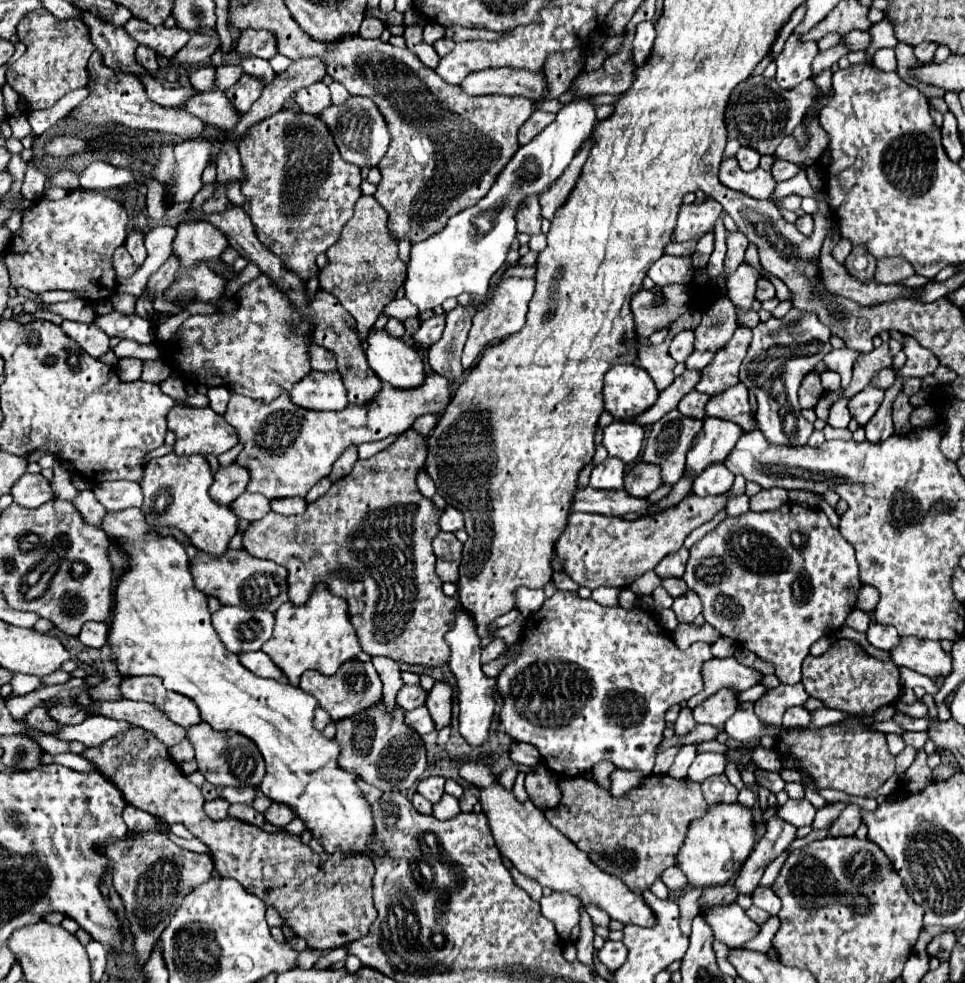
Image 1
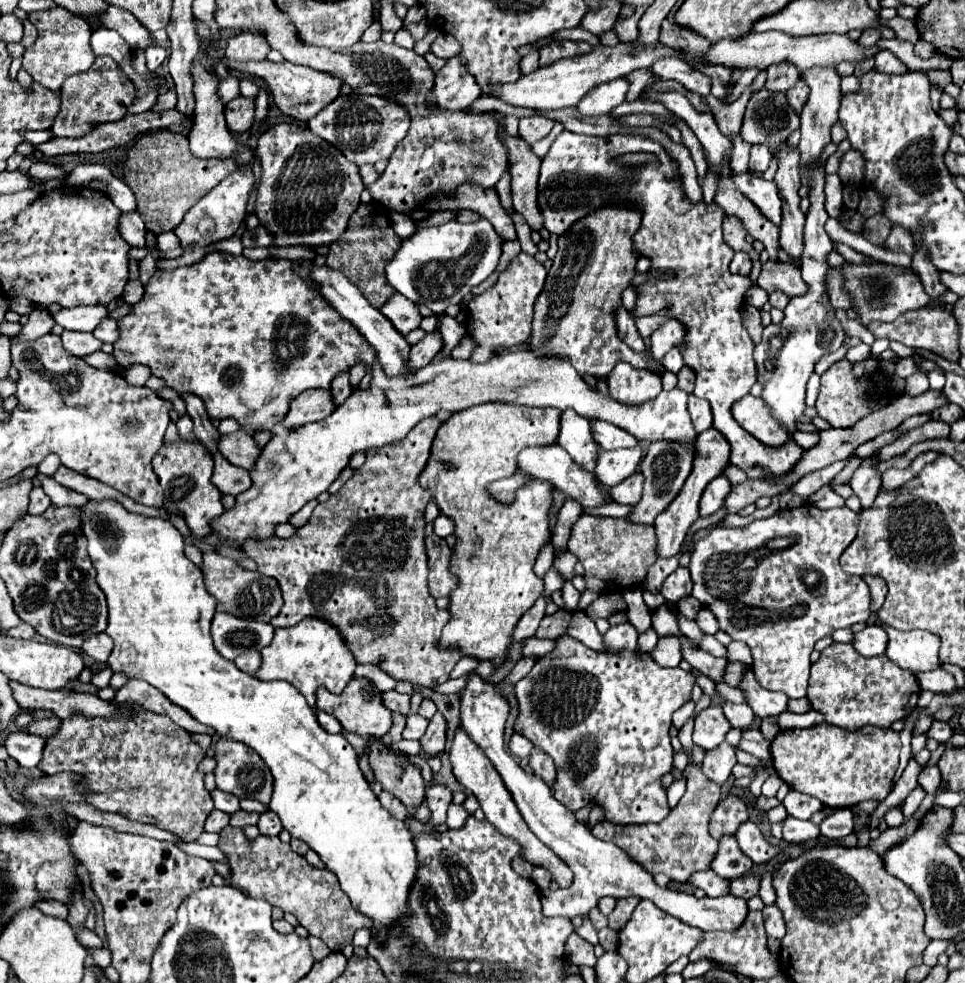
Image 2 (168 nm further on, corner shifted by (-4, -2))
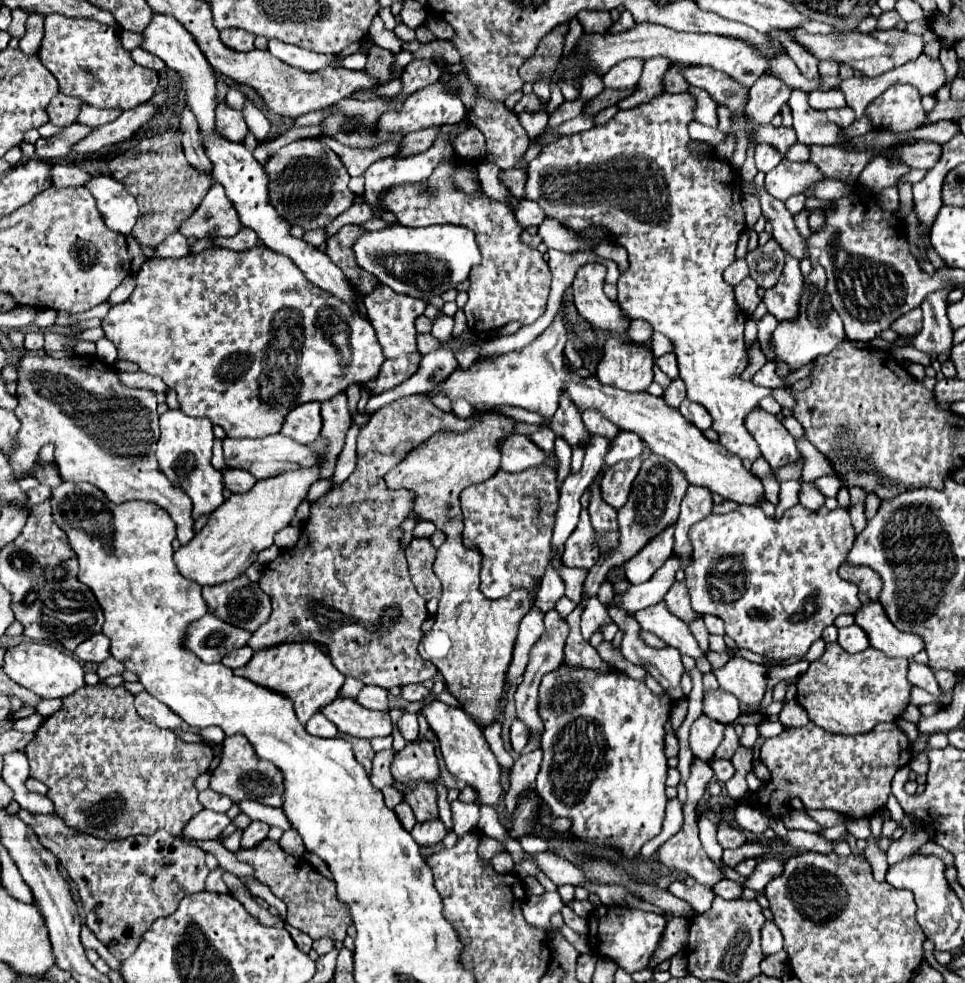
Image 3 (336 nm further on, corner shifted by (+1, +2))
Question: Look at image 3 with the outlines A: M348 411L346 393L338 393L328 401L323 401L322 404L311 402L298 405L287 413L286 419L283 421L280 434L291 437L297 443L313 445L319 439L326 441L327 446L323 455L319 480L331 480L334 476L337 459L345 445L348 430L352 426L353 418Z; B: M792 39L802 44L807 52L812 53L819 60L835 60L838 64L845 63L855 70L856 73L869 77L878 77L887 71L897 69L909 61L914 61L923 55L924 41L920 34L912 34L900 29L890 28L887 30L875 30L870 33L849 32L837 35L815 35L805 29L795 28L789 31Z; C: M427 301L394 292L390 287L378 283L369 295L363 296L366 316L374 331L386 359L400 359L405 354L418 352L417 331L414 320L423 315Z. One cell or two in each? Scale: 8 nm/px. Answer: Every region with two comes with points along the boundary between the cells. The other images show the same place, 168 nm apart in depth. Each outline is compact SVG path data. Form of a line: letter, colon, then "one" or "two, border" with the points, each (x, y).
A: two, border (321, 404), (320, 416), (322, 425), (320, 438)
B: one
C: one

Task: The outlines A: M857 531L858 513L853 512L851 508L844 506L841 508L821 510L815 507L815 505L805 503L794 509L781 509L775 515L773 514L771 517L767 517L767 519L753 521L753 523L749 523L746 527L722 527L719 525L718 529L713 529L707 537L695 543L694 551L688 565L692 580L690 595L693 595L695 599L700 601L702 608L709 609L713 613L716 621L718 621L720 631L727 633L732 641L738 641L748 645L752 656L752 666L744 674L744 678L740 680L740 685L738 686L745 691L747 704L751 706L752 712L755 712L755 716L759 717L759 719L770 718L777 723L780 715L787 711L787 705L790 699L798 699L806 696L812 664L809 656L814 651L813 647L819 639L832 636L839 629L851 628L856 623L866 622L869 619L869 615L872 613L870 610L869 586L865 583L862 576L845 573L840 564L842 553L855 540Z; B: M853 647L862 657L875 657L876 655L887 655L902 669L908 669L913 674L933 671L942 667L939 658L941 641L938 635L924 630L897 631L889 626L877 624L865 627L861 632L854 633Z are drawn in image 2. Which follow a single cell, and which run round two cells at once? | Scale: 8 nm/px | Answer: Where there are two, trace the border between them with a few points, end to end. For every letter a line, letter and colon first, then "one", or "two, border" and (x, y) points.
A: two, border (751, 669), (754, 678), (764, 688), (784, 692), (790, 698)
B: two, border (884, 626), (884, 631), (887, 635), (885, 653)

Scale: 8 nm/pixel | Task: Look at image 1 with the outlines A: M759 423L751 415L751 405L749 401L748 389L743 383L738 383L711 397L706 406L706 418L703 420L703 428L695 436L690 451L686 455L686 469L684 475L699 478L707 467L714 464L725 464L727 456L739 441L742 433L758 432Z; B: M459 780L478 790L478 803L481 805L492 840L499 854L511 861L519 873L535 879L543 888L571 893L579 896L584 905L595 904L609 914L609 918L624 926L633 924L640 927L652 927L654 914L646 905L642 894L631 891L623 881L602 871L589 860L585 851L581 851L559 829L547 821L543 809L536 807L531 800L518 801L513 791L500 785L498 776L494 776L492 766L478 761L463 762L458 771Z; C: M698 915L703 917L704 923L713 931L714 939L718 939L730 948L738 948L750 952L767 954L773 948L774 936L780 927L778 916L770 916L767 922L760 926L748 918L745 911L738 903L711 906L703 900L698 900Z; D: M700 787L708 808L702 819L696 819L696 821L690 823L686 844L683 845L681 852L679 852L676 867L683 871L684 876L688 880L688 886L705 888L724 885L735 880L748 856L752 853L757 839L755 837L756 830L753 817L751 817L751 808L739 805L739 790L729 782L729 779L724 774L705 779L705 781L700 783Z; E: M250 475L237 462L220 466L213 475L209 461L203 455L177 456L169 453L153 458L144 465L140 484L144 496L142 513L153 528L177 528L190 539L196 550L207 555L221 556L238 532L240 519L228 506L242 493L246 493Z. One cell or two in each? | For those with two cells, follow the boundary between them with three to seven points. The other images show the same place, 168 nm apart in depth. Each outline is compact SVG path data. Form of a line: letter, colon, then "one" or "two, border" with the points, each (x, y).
A: two, border (706, 416), (730, 420), (743, 432)
B: one
C: two, border (760, 926), (754, 936), (737, 947)
D: two, border (737, 803), (718, 803), (708, 807)
E: two, border (214, 475), (212, 483), (208, 487), (208, 494), (217, 502), (227, 504)

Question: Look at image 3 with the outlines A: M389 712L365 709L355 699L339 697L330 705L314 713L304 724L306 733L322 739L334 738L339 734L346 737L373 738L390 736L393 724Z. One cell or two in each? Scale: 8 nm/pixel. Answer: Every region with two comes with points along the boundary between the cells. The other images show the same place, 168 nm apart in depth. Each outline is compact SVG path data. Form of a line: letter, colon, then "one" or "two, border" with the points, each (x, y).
A: two, border (320, 712), (336, 727), (339, 733)

